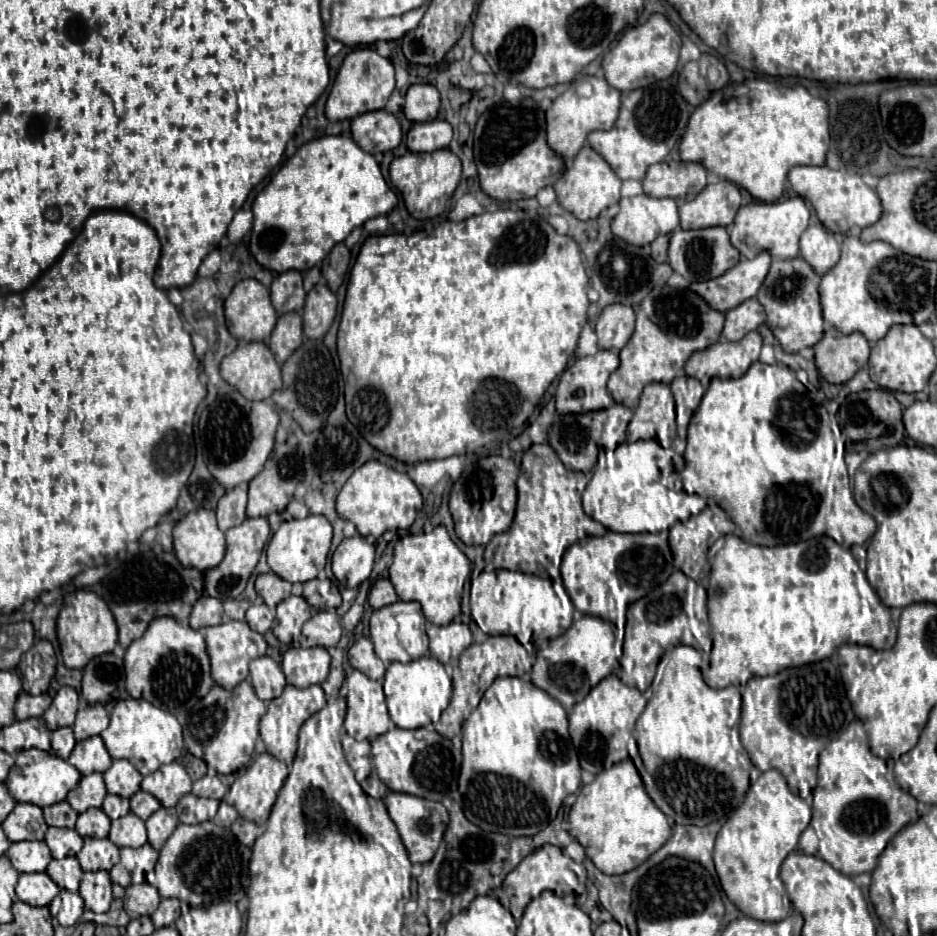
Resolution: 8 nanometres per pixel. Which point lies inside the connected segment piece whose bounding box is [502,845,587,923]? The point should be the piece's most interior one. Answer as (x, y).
(548, 867)

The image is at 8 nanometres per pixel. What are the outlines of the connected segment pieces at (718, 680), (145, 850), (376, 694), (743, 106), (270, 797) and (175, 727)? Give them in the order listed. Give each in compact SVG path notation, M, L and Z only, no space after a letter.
M725 535L710 547L708 558L711 563L708 587L708 615L710 615L710 629L712 629L712 639L714 639L712 655L710 655L708 685L714 687L714 689L722 689L722 687L728 687L728 685L740 687L750 677L756 677L756 675L758 677L766 677L766 675L778 673L782 669L788 669L788 667L808 665L808 663L816 663L816 661L828 659L834 653L834 647L838 649L838 645L844 645L844 643L870 645L874 649L886 649L886 641L888 641L888 649L896 643L896 625L892 623L890 611L880 603L880 597L870 587L865 571L856 563L852 553L848 549L840 547L830 537L816 537L816 539L808 539L808 541L766 547L746 543L740 537L736 537L736 535Z
M142 845L138 849L124 847L120 851L120 861L110 869L112 883L118 883L122 887L144 883L146 875L154 871L154 865L158 861L158 851L152 849L152 845Z
M360 671L346 677L348 713L344 727L354 739L370 739L382 735L390 727L390 715L380 681L368 679Z
M757 77L757 79L748 79L740 85L728 85L716 93L712 93L712 97L698 105L696 111L690 115L690 121L688 121L688 127L682 135L682 141L680 141L680 157L682 161L696 161L696 163L702 163L710 173L718 175L720 179L728 179L740 187L744 187L752 197L760 199L760 201L778 201L784 193L784 183L788 179L788 171L796 165L824 165L826 163L826 151L828 151L828 145L830 145L830 125L828 125L828 103L820 97L811 95L811 93L802 85L784 86L777 84L774 81L770 81L763 77Z
M262 753L262 755L258 755L258 757L248 765L248 769L232 783L232 787L230 787L228 795L224 797L224 801L226 801L228 805L236 807L236 811L238 811L244 819L254 821L256 825L264 827L266 821L268 821L268 817L270 817L272 805L276 803L276 797L278 797L278 793L280 793L280 789L282 789L282 785L284 785L284 781L286 781L286 777L288 777L288 767L286 767L286 763L278 761L278 759L272 757L270 753Z
M126 699L118 701L112 715L110 725L100 733L104 745L112 759L126 759L130 761L142 775L154 773L160 765L172 763L182 755L182 727L178 719L144 699Z

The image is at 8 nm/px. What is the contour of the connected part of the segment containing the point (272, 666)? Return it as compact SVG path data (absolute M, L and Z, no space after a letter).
M268 655L250 661L250 681L256 695L266 703L280 697L282 689L286 687L286 677L280 665Z

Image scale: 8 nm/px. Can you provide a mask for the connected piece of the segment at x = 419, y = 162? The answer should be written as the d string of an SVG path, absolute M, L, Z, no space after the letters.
M438 149L432 153L406 153L390 163L390 181L402 193L406 209L416 219L432 219L444 213L460 179L462 163L450 149Z

